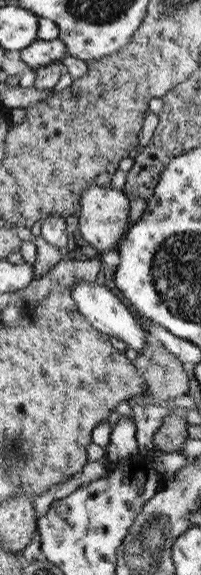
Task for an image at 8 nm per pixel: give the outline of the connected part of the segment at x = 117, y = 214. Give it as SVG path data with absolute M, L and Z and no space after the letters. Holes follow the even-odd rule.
M93 183L83 193L83 209L80 212L80 229L86 241L100 252L115 251L126 239L131 227L131 198L115 187ZM128 231L128 232L127 232ZM120 243L120 244L119 244Z

